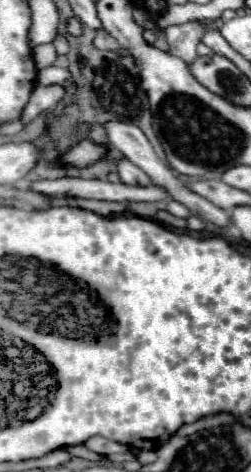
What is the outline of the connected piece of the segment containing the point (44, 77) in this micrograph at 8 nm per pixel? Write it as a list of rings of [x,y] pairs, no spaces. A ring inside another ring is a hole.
[[[51,66],[51,68],[43,68],[43,70],[39,72],[39,82],[41,82],[41,84],[57,84],[57,82],[63,82],[63,80],[69,80],[69,82],[75,86],[71,74],[69,74],[65,68]]]

